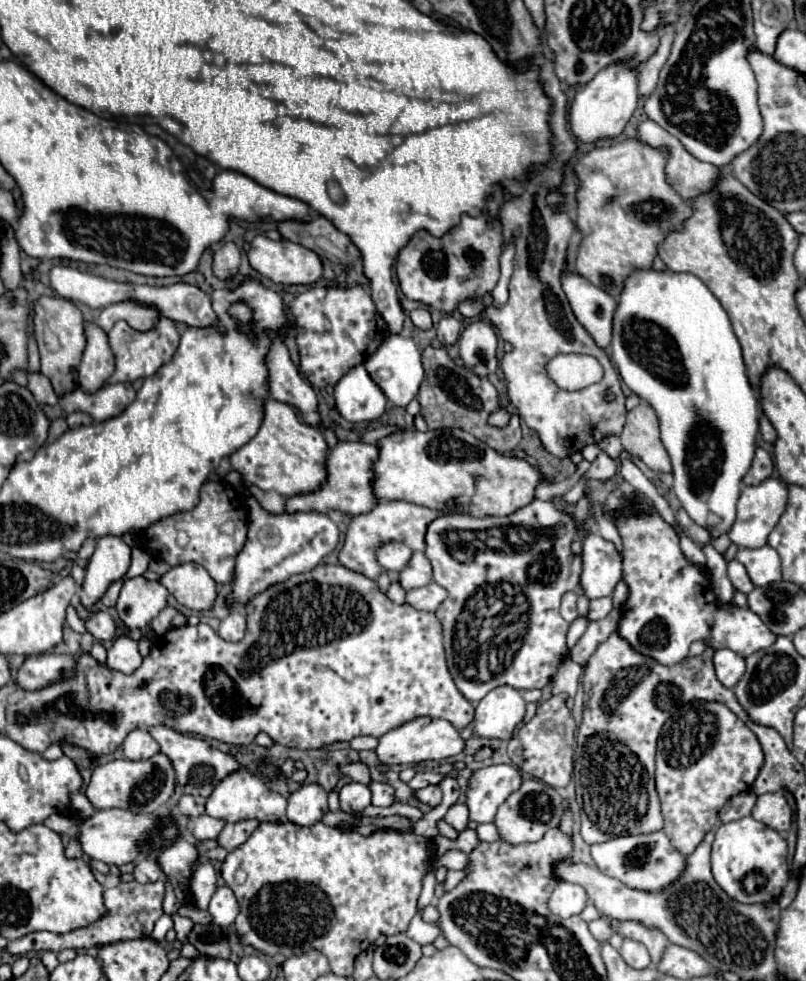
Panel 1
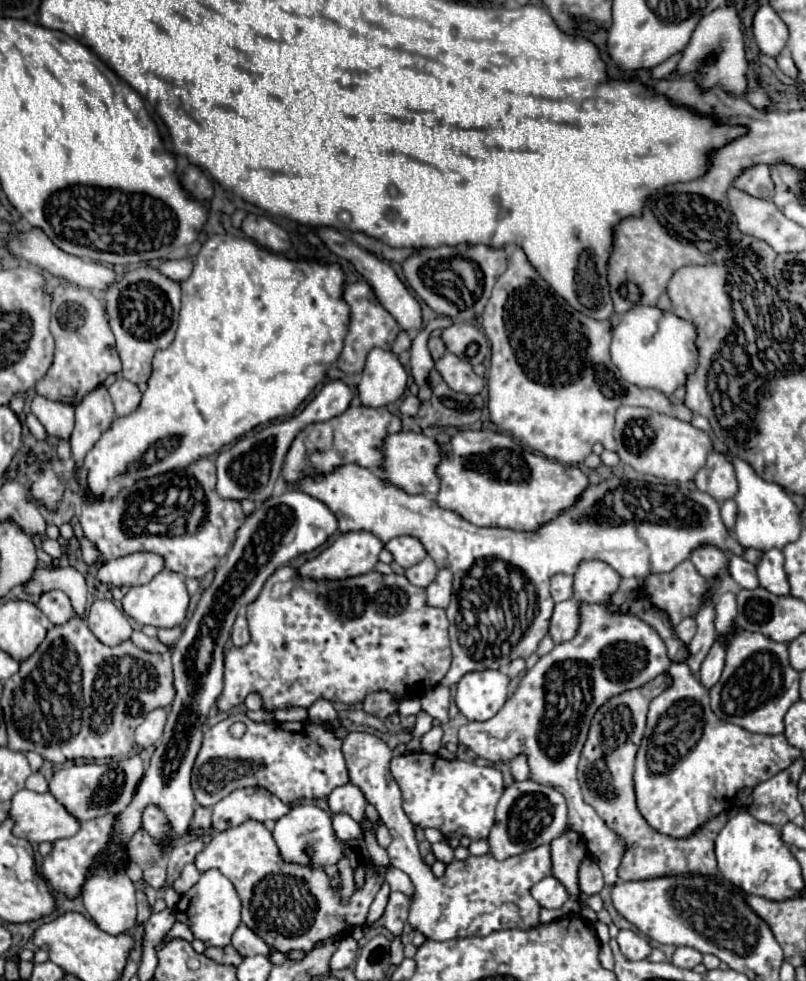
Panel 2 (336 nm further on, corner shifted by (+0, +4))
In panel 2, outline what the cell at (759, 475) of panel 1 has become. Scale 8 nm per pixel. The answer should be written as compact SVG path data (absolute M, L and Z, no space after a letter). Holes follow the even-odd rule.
M709 453L705 467L695 475L695 485L717 501L733 499L739 487L735 467L723 453Z

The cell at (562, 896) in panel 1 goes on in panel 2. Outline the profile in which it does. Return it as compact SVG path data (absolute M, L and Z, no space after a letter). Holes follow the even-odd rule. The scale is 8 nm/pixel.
M545 877L543 881L539 881L537 885L533 885L531 895L535 897L535 901L545 907L545 909L559 909L563 907L563 903L569 899L567 889L563 887L563 883L555 877Z

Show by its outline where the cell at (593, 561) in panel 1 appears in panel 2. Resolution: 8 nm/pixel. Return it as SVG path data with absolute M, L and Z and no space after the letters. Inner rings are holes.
M583 561L575 573L575 599L579 603L609 603L621 575L603 561Z

